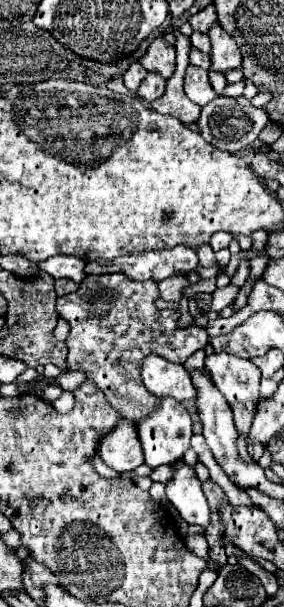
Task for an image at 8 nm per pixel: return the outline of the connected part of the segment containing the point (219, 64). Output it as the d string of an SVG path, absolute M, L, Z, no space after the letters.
M214 23L210 27L208 37L210 37L210 43L212 43L210 59L212 59L212 69L214 71L222 71L224 73L228 69L240 67L240 63L242 63L240 49L236 47L236 41L218 23Z

